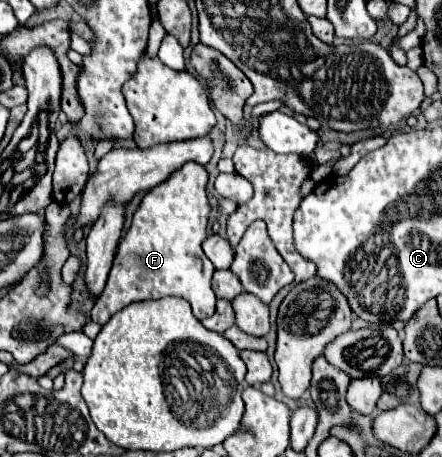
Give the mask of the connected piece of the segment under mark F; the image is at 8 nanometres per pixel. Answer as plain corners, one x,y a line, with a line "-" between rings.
188,161
162,181
162,185
156,185
144,195
128,233
118,243
108,285
92,307
90,317
94,323
104,325
116,311
134,301
162,299
168,295
186,299
192,305
196,319
206,319
214,313
216,295
210,287
214,265
202,251
212,211
206,197
206,185
206,167

